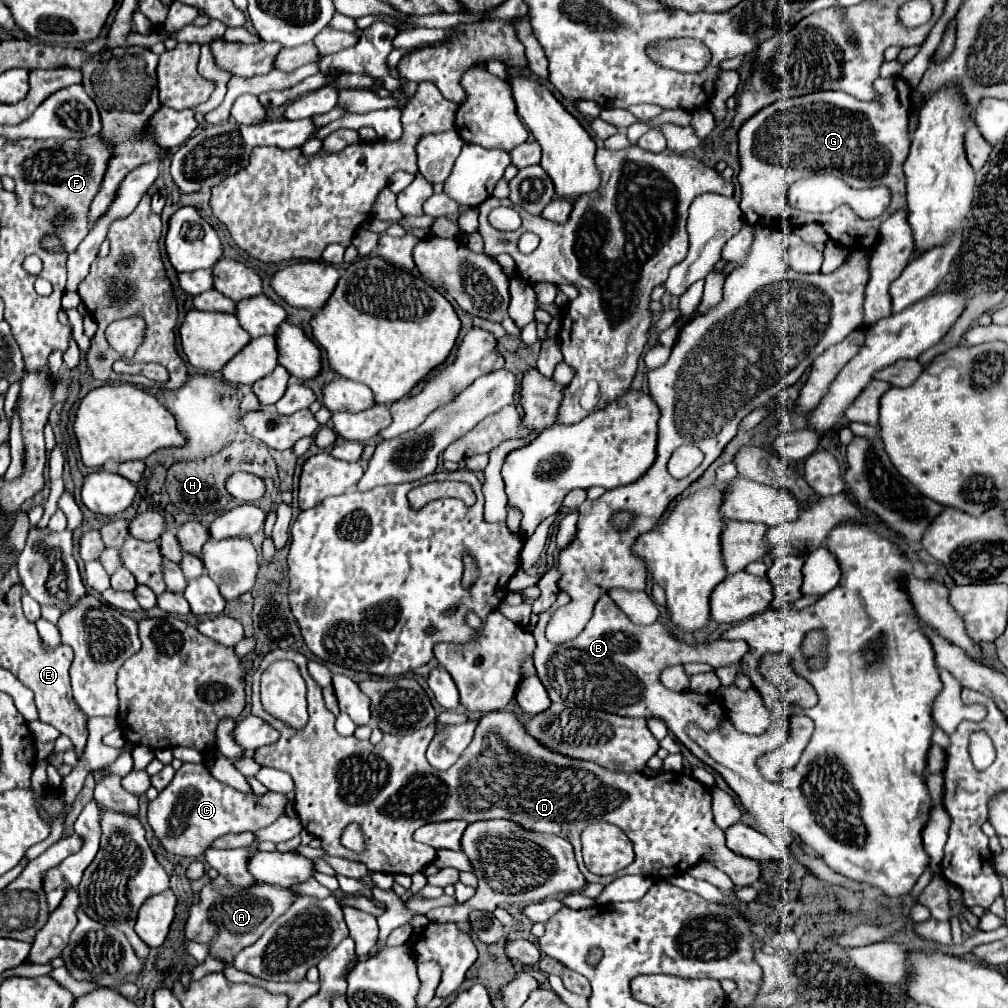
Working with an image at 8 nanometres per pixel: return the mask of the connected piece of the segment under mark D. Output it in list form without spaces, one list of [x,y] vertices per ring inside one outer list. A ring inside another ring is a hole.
[[[275,649],[267,657],[263,657],[259,669],[253,673],[251,713],[265,719],[267,723],[273,723],[273,727],[279,729],[281,733],[277,743],[259,747],[255,751],[255,761],[263,767],[273,767],[291,775],[295,783],[295,811],[299,815],[303,829],[315,839],[319,839],[321,849],[327,851],[329,855],[365,863],[369,871],[383,871],[391,875],[395,873],[413,875],[417,871],[423,871],[427,865],[431,865],[435,859],[435,849],[425,843],[417,843],[413,839],[413,833],[425,823],[447,821],[447,819],[463,819],[467,823],[481,821],[481,819],[511,819],[521,827],[527,827],[529,831],[551,833],[551,835],[569,839],[569,843],[575,847],[575,857],[581,871],[587,871],[581,857],[581,843],[579,843],[581,831],[593,821],[607,821],[617,825],[633,841],[633,847],[635,847],[635,861],[621,870],[621,876],[643,875],[643,877],[667,879],[679,873],[687,873],[687,869],[691,869],[695,863],[709,859],[717,869],[721,869],[731,877],[737,889],[749,887],[759,879],[759,863],[753,859],[743,859],[743,855],[735,855],[725,845],[725,835],[713,821],[709,787],[705,787],[703,783],[695,781],[689,775],[673,773],[673,771],[671,773],[661,771],[653,777],[647,777],[643,773],[623,775],[617,771],[607,771],[595,763],[579,763],[577,759],[563,759],[563,755],[555,755],[553,751],[539,747],[539,743],[535,743],[535,739],[531,739],[531,735],[523,731],[523,723],[517,721],[517,717],[507,711],[495,711],[495,713],[483,715],[479,719],[475,739],[471,741],[467,751],[463,751],[461,759],[451,769],[439,771],[439,769],[433,769],[425,759],[425,749],[433,739],[433,725],[427,725],[403,737],[385,733],[381,743],[377,745],[373,745],[371,741],[359,741],[357,737],[343,737],[335,731],[335,717],[325,709],[321,687],[307,673],[307,657],[297,651]],[[277,659],[295,661],[307,683],[309,721],[303,729],[289,727],[281,719],[275,719],[273,715],[269,715],[261,705],[261,699],[259,699],[261,673]],[[349,823],[357,823],[361,827],[361,833],[365,839],[365,849],[361,853],[341,845],[341,833]]]

